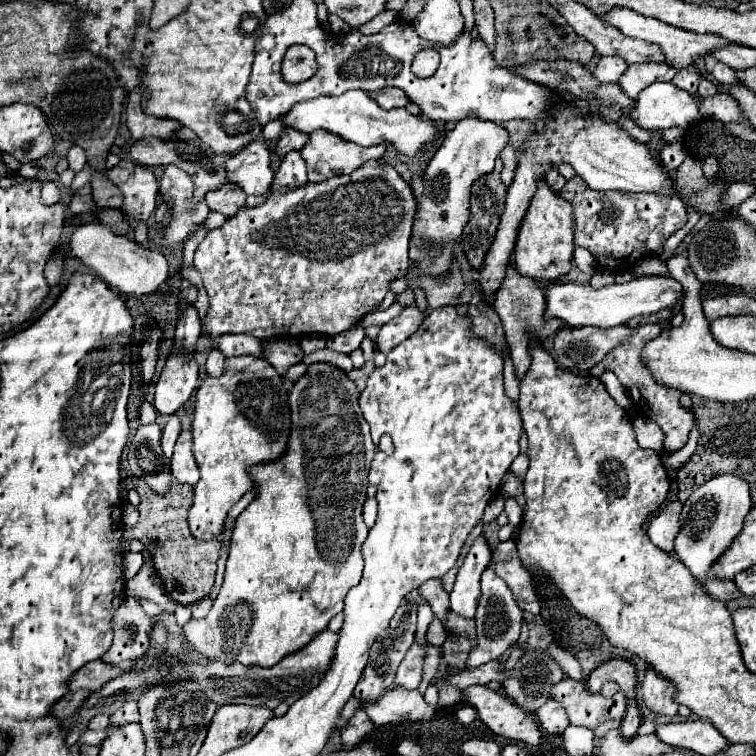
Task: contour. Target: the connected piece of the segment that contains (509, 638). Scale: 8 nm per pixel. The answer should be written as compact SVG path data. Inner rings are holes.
M486 568L482 572L482 596L480 596L480 604L478 604L478 612L476 612L478 646L468 656L468 668L476 668L484 662L500 658L510 648L510 644L518 640L522 620L524 620L522 610L514 602L512 592L506 586L506 582L502 582L502 578L498 578L492 568Z

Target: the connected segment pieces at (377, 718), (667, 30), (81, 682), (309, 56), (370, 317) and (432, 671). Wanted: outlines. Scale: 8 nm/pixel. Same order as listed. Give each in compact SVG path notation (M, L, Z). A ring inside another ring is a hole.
M394 688L386 692L374 704L362 704L358 698L350 698L350 702L342 710L342 718L350 718L354 710L362 706L374 724L400 724L400 722L416 722L428 720L436 712L434 706L428 706L418 690L400 690Z
M610 8L606 14L598 14L598 18L602 18L602 22L618 28L624 36L658 44L662 48L664 56L666 56L666 62L670 66L674 66L676 70L682 70L682 68L688 68L688 66L696 64L698 58L706 56L708 52L720 50L724 46L736 46L732 40L728 40L724 36L718 36L718 34L694 34L690 30L682 30L682 28L670 26L666 22L658 22L656 18L646 18L646 16L642 16L642 14L634 12L634 10L628 10L628 8Z
M94 660L74 672L74 676L68 680L68 690L98 690L98 686L104 686L110 678L116 678L118 674L122 674L122 668L106 666L102 660Z
M294 44L286 50L282 60L282 78L288 84L298 84L316 74L316 54L304 44Z
M394 302L392 306L388 306L386 310L374 308L374 310L370 310L370 312L362 318L362 326L364 326L364 328L368 328L368 326L382 326L382 324L390 322L394 316L398 316L400 310L402 310L402 306L396 304L396 302Z
M428 644L426 650L428 650L428 652L426 652L426 656L424 656L424 658L426 658L426 660L424 660L424 678L422 678L422 682L420 682L417 687L422 693L428 688L430 678L436 676L436 672L438 672L438 664L440 664L440 650L438 650L438 646Z

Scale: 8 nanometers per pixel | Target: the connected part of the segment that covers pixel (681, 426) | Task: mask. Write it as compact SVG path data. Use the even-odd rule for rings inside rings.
M644 324L642 330L638 330L638 334L632 334L628 338L628 342L624 342L622 346L616 346L596 368L590 370L590 374L600 376L600 372L606 370L606 366L608 366L618 376L620 384L626 388L626 392L628 392L628 396L630 396L632 402L634 402L634 396L636 396L636 404L638 404L640 412L644 412L650 420L658 422L658 426L664 430L664 436L666 436L664 438L664 448L668 452L676 452L676 450L684 448L684 444L686 444L686 440L688 440L688 436L692 432L694 412L692 412L692 408L686 408L686 406L680 404L680 392L678 390L668 388L668 386L660 384L660 382L656 382L654 376L652 376L652 372L650 372L650 368L642 360L644 346L652 338L656 338L660 332L662 332L660 326L656 326L656 324Z

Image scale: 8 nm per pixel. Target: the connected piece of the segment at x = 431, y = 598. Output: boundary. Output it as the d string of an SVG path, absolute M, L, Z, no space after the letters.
M440 578L422 584L422 586L420 586L420 594L428 600L428 604L430 604L432 610L434 610L434 614L444 622L444 614L448 612L448 606L450 606L450 604L448 604L448 592L442 588Z

